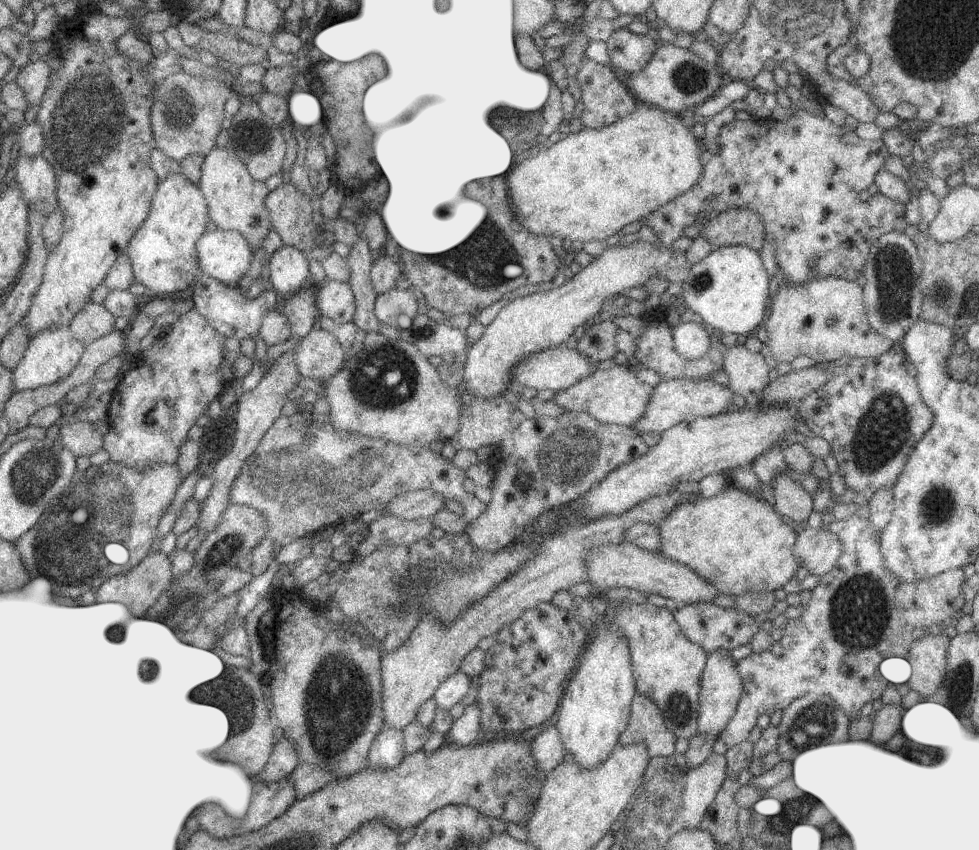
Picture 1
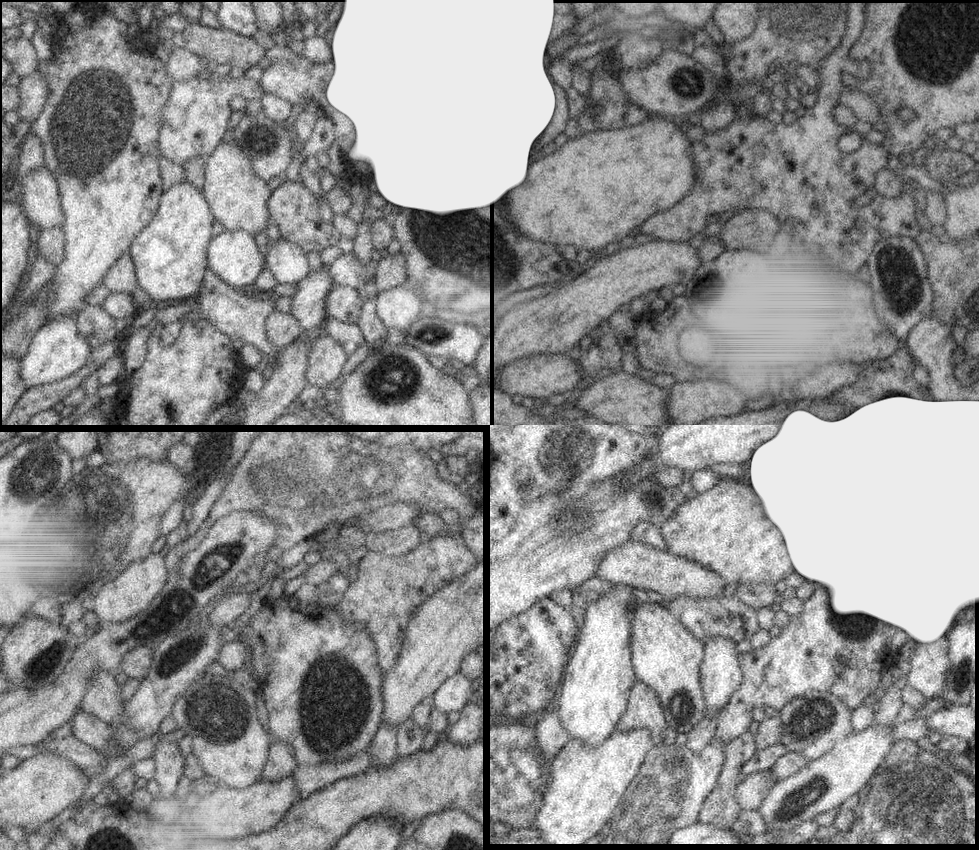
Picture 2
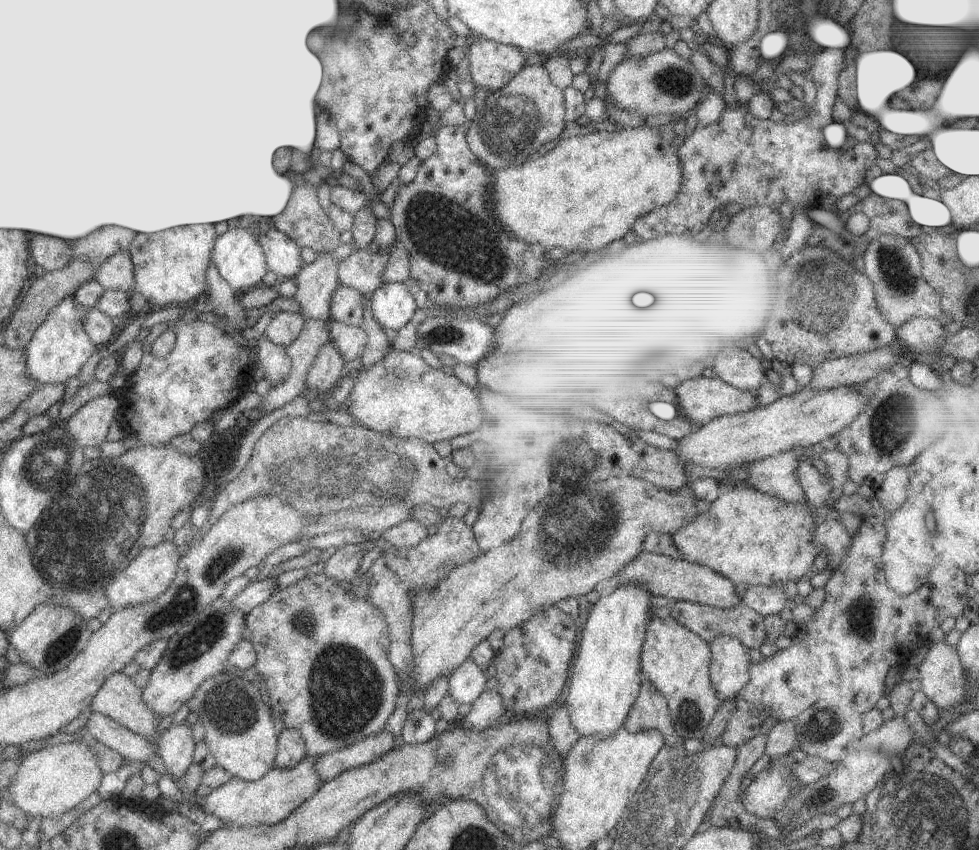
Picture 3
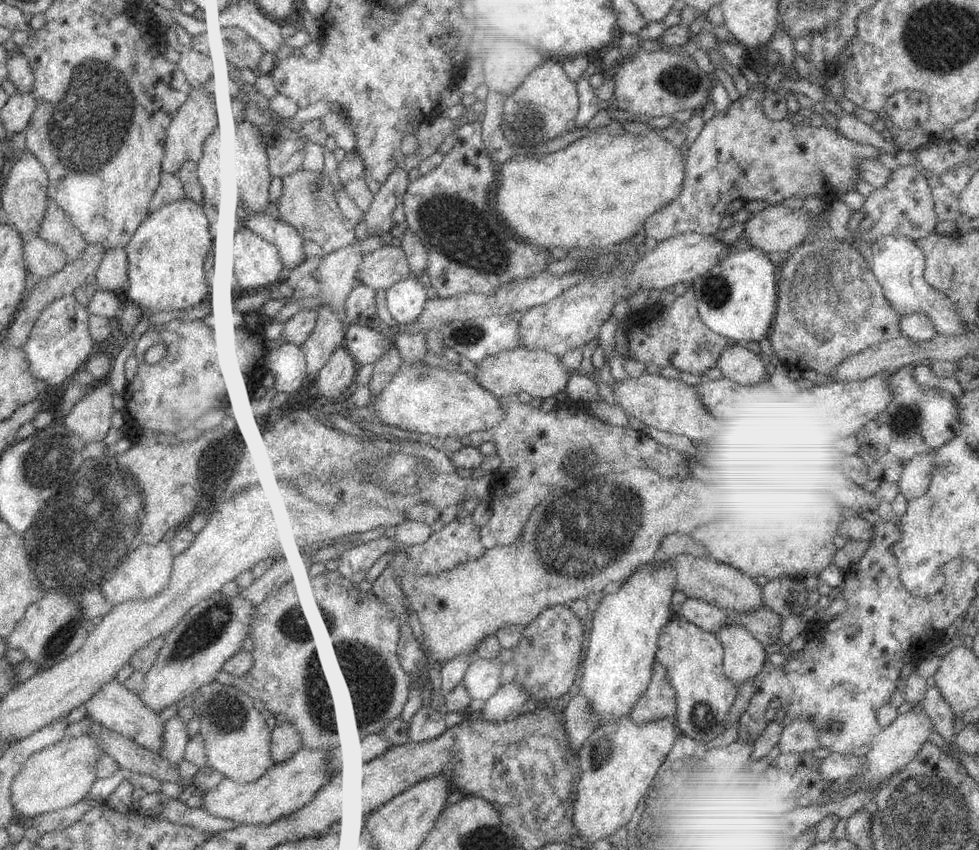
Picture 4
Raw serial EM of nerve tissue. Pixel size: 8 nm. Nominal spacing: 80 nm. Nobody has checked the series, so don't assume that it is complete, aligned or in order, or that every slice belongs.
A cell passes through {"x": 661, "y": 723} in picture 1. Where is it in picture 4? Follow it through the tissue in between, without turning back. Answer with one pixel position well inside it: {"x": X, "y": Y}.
{"x": 659, "y": 703}

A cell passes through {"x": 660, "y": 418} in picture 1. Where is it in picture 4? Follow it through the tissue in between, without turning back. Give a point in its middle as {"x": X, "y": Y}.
{"x": 726, "y": 399}

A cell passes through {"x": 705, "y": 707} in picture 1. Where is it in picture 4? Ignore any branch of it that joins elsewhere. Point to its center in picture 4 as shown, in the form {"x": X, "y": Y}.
{"x": 744, "y": 656}

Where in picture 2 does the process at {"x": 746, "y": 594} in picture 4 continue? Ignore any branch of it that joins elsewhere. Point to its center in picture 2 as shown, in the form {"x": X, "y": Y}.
{"x": 636, "y": 565}

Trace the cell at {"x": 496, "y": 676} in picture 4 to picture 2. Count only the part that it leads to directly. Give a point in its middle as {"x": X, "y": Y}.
{"x": 454, "y": 695}

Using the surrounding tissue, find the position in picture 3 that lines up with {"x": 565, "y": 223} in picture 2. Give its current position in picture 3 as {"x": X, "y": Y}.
{"x": 561, "y": 221}

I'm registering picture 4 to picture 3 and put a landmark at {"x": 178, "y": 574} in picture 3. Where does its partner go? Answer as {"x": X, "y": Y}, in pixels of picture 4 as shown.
{"x": 170, "y": 575}

